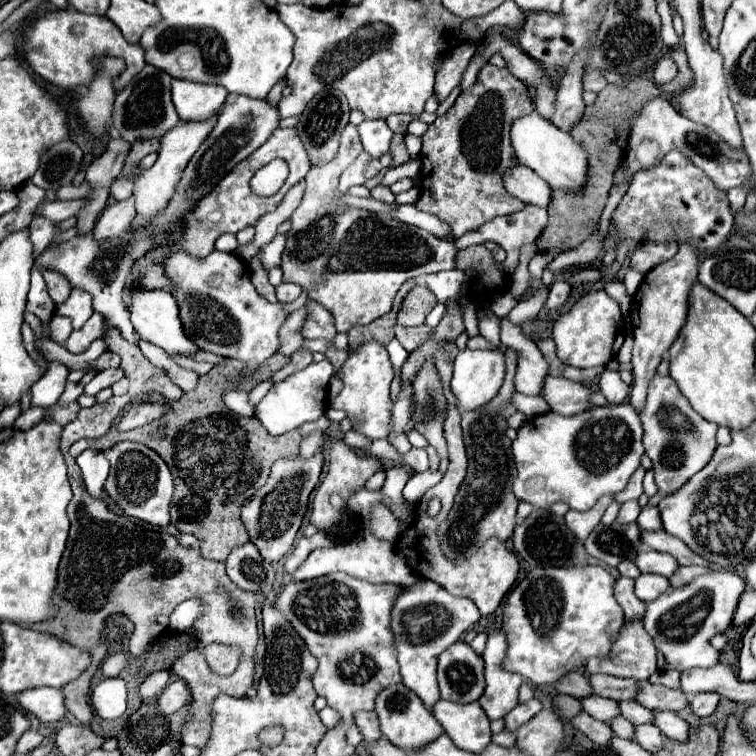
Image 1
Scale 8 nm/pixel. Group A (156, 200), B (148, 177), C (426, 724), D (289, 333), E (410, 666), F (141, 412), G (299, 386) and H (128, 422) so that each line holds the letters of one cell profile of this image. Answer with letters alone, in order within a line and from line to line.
A B
C
D
E
F H
G

